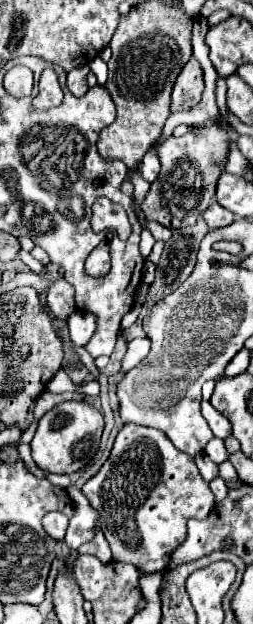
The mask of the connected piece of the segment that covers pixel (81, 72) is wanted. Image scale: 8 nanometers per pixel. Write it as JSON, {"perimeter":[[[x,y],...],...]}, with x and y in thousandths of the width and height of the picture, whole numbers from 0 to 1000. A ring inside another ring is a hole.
{"perimeter":[[[296,107],[296,111],[281,111],[273,117],[265,117],[265,139],[273,139],[273,146],[289,149],[289,152],[304,152],[304,155],[320,155],[320,152],[336,152],[344,146],[352,146],[352,139],[344,139],[344,130],[336,130],[336,111],[344,107]]]}

